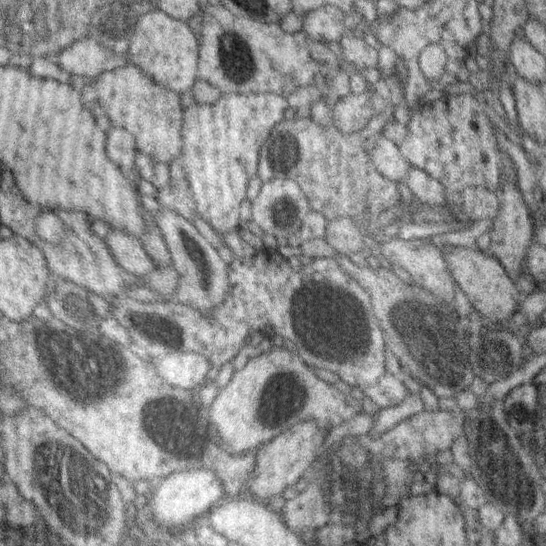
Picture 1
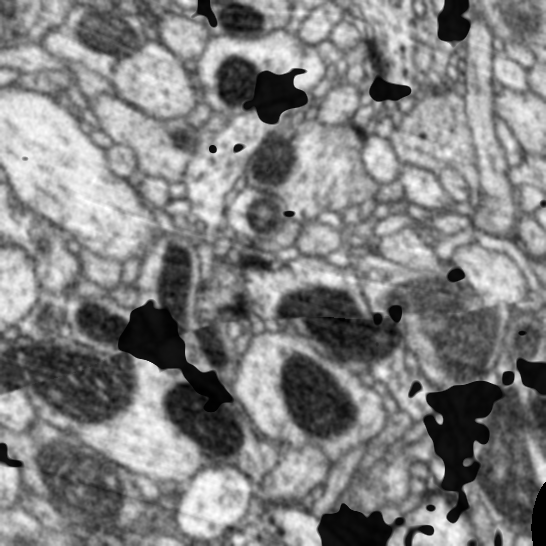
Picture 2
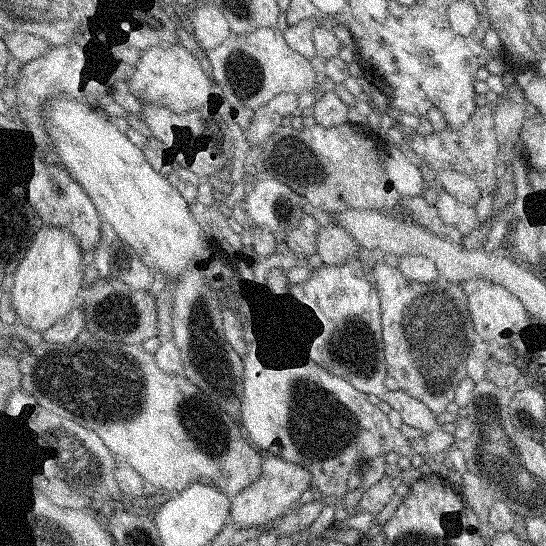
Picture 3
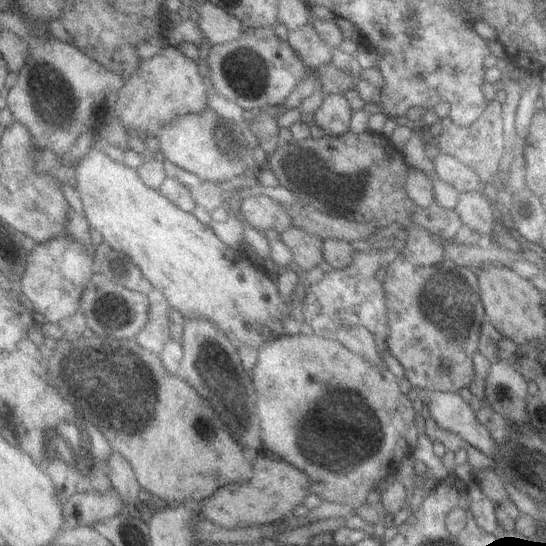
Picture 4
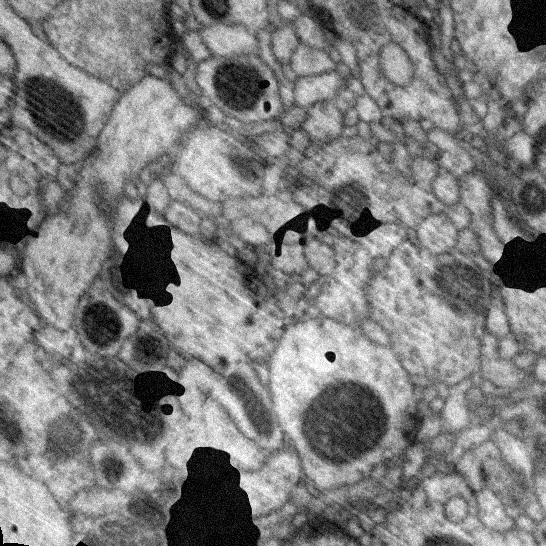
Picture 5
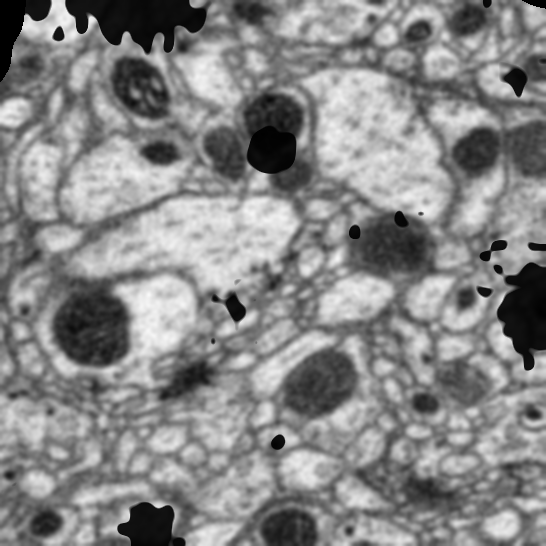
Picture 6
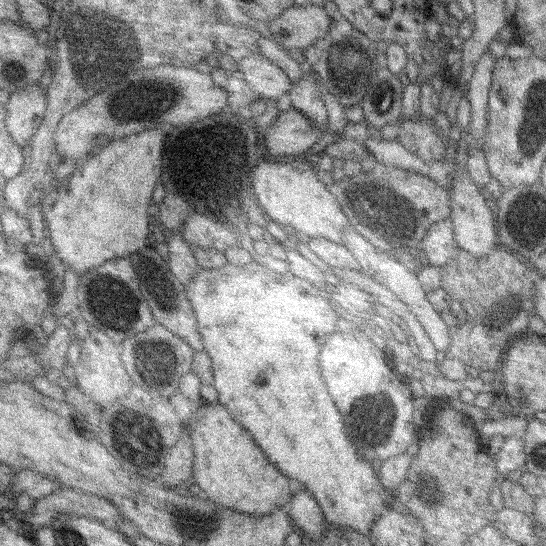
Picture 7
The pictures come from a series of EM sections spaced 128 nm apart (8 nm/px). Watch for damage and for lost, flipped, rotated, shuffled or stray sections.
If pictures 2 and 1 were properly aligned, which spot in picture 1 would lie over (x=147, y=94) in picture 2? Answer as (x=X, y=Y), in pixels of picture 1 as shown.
(x=159, y=73)

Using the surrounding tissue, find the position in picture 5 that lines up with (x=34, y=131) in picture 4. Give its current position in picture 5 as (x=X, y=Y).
(x=28, y=136)

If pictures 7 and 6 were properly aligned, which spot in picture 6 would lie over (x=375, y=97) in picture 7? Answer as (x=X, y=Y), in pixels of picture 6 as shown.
(x=428, y=404)

